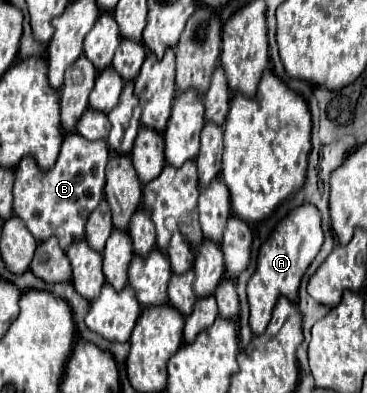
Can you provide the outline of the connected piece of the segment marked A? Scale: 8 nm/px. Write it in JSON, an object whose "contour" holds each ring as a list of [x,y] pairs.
{"contour":[[[301,205],[293,209],[271,233],[271,237],[261,245],[259,257],[257,257],[257,269],[251,275],[247,283],[247,297],[249,297],[249,325],[255,335],[261,335],[267,329],[267,323],[271,319],[271,311],[281,297],[287,297],[291,303],[297,301],[297,289],[301,283],[301,277],[305,275],[311,261],[317,257],[319,249],[323,245],[323,231],[321,231],[321,215],[315,205]]]}

